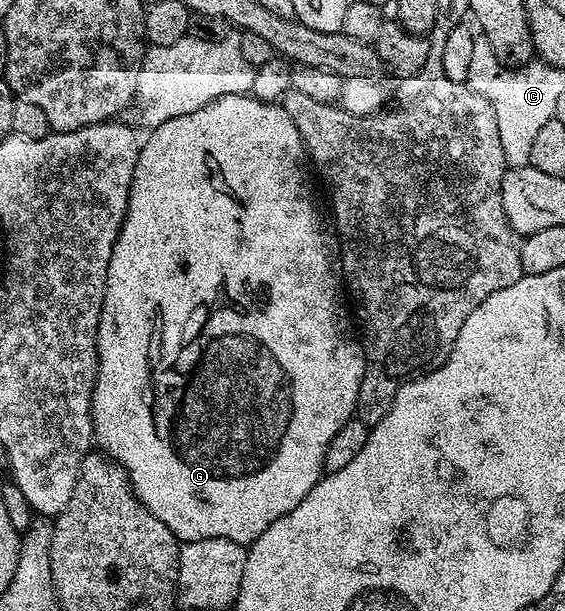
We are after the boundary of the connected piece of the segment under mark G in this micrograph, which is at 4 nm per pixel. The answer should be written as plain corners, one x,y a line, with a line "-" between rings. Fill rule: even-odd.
226,94
214,98
206,106
194,110
190,114
182,114
178,118
170,118
170,122
162,122
162,126
151,129
146,139
141,143
138,154
138,166
134,170
134,178
130,186
130,198
126,218
122,222
122,230
114,242
114,250
110,254
110,266
106,274
106,290
98,322
98,338
96,339
96,390
94,393
94,419
92,430
97,445
107,455
111,456
117,464
121,464
128,471
128,481
132,483
132,491
146,507
154,518
166,522
166,526
181,542
198,540
202,538
230,538
230,542
238,542
245,546
251,545
262,533
267,532
269,526
282,514
294,510
306,494
322,479
324,472
324,459
326,446
330,446
330,438
338,434
346,426
346,422
353,419
356,410
356,399
364,381
366,367
366,353
361,341
352,333
351,319
344,320
340,313
340,288
342,292
342,265
338,259
338,248
334,243
333,233
324,225
320,217
320,208
312,197
312,184
308,181
308,168
306,163
306,149
302,138
298,134
298,126
294,126
294,118
286,114
286,110
279,103
265,102
256,99
251,94

